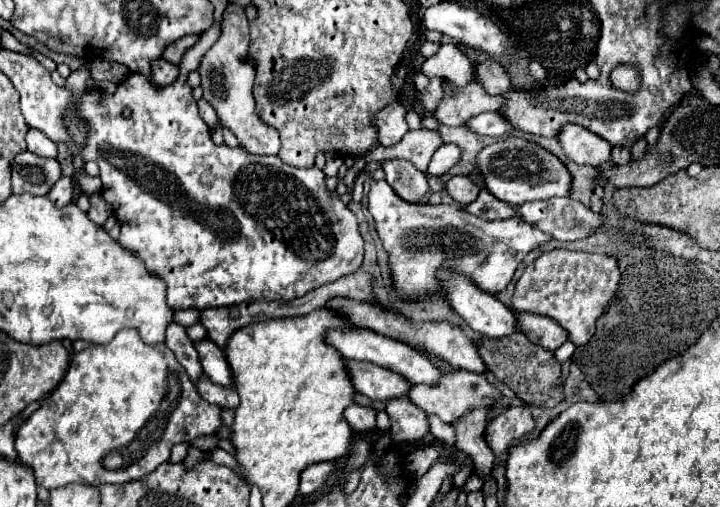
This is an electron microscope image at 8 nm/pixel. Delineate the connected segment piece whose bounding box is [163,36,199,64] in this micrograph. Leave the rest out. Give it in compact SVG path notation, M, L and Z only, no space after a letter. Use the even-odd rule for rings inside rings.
M183 36L183 38L179 38L177 42L173 42L173 44L167 46L163 58L165 58L167 62L171 62L171 64L179 64L181 58L183 58L183 54L185 54L189 48L193 48L193 46L197 44L197 40L199 40L199 36Z

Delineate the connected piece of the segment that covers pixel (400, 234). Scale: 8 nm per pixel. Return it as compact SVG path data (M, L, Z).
M385 180L371 182L369 212L373 214L377 234L389 252L395 292L403 298L441 292L435 274L443 264L449 264L451 268L471 276L479 288L497 294L511 282L523 258L531 250L551 240L549 234L541 232L529 222L523 222L519 216L513 216L509 220L483 220L459 208L457 204L413 206L411 202L399 198Z

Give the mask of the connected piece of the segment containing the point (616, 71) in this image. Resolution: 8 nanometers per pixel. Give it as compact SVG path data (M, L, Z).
M619 64L611 70L611 82L627 92L637 92L639 90L639 82L641 82L641 74L639 68L635 68L633 64Z

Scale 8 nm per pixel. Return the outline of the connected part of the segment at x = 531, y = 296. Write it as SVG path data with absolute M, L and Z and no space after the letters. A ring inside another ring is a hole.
M555 250L555 254L559 256L543 254L531 266L527 266L523 276L515 284L511 304L521 312L549 316L561 328L567 330L569 342L573 342L575 346L585 346L595 334L597 318L603 314L605 306L617 292L617 284L621 278L617 260L605 254L587 254L571 250ZM579 302L583 302L583 306L579 306Z

